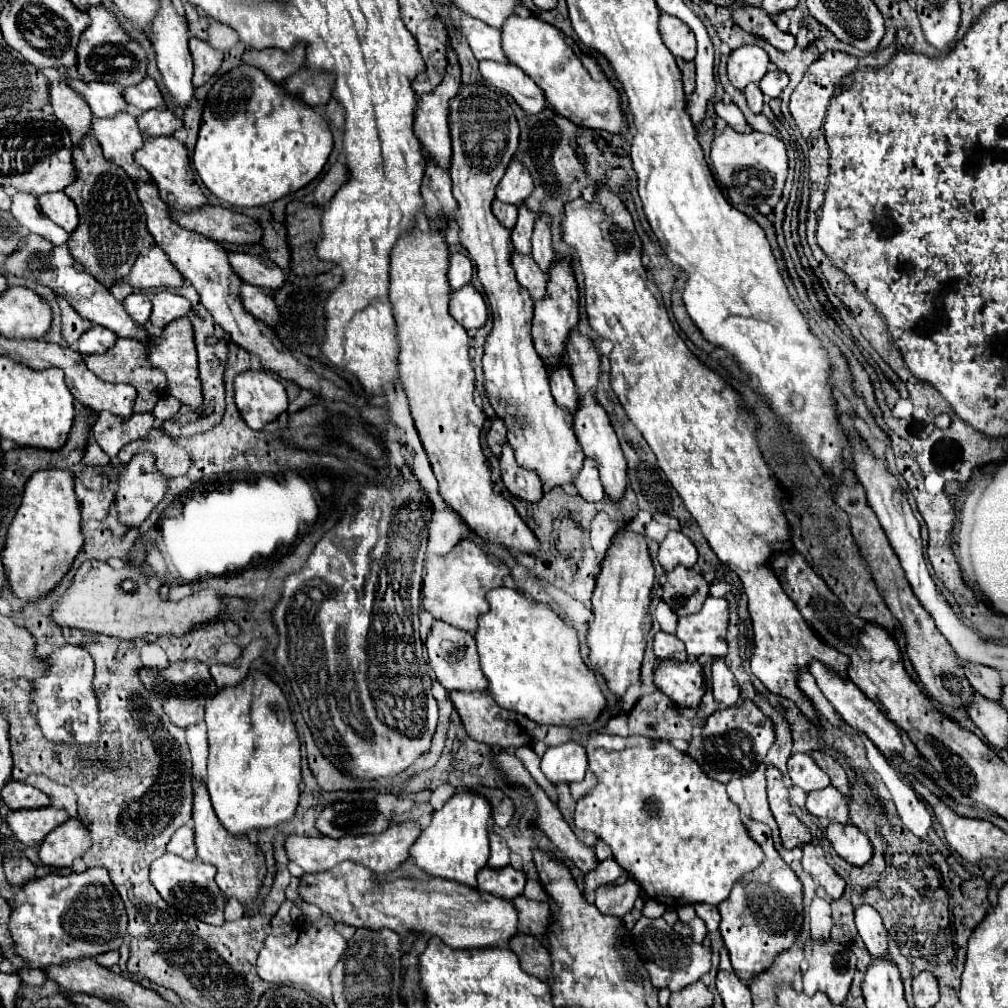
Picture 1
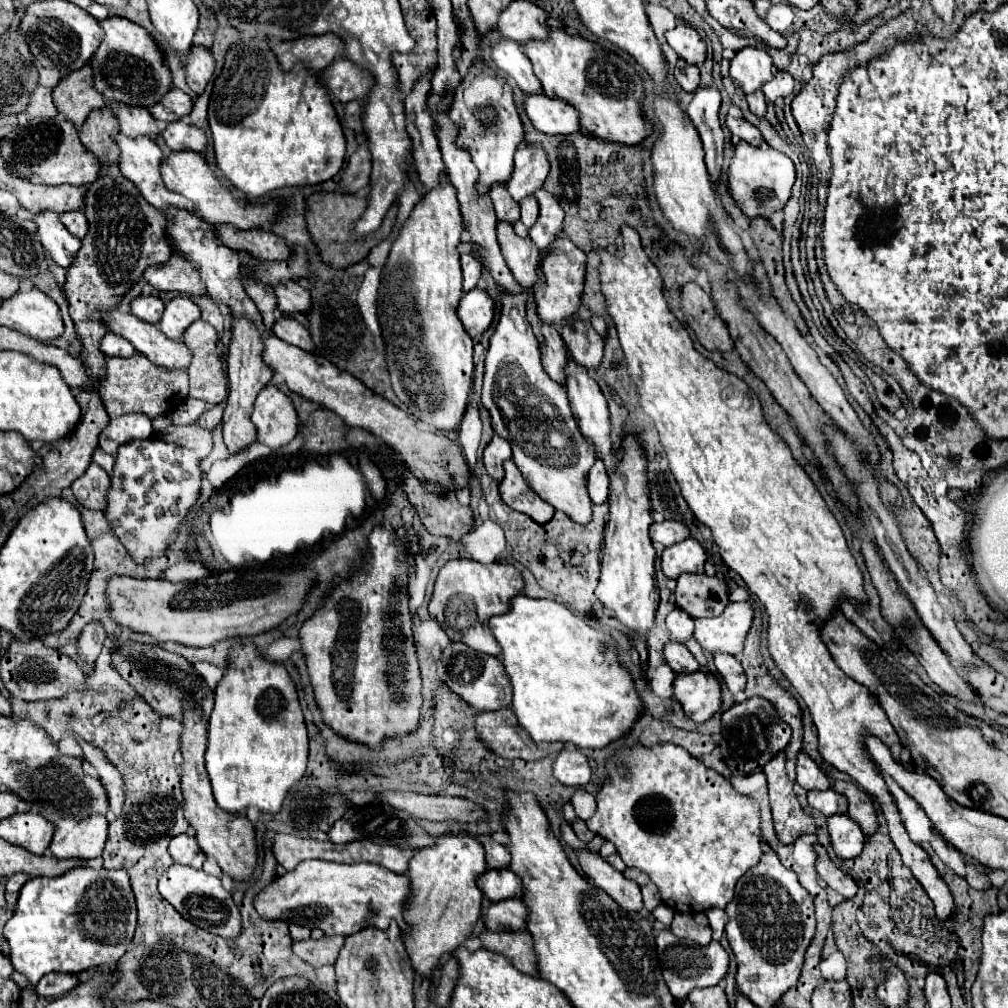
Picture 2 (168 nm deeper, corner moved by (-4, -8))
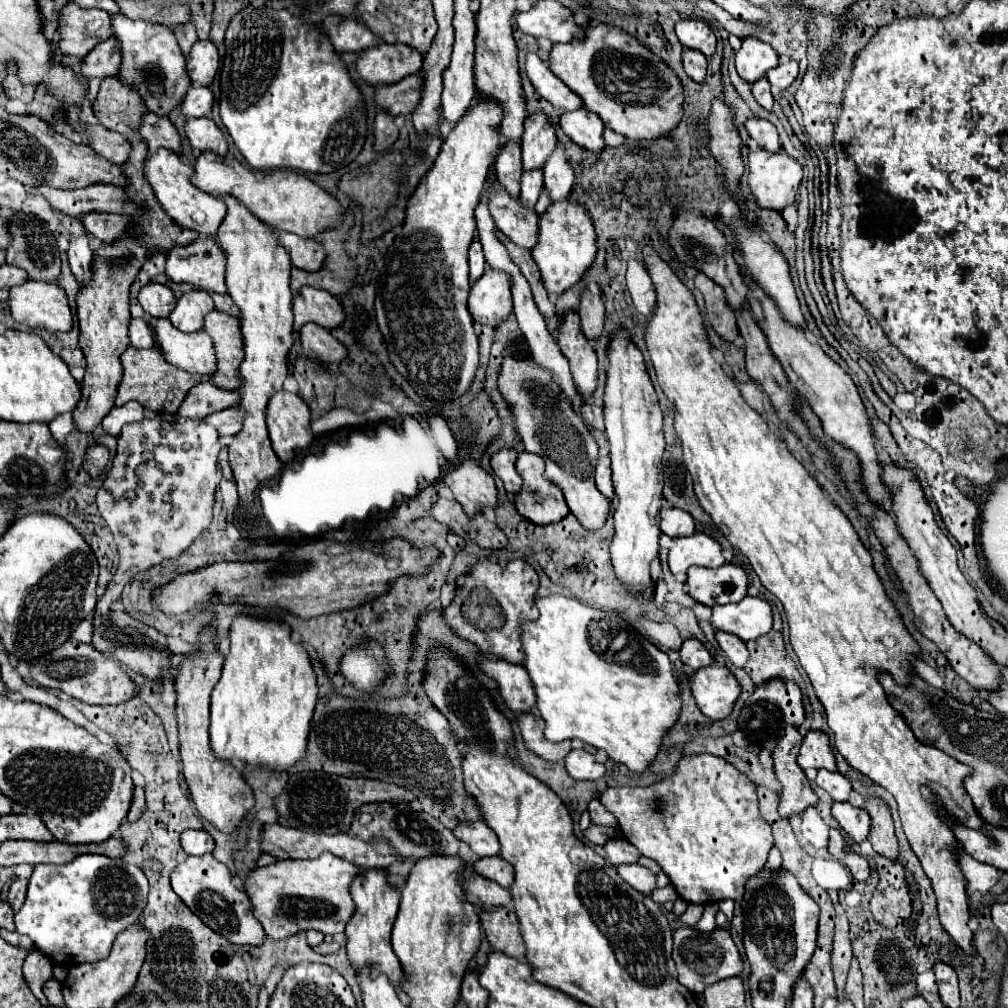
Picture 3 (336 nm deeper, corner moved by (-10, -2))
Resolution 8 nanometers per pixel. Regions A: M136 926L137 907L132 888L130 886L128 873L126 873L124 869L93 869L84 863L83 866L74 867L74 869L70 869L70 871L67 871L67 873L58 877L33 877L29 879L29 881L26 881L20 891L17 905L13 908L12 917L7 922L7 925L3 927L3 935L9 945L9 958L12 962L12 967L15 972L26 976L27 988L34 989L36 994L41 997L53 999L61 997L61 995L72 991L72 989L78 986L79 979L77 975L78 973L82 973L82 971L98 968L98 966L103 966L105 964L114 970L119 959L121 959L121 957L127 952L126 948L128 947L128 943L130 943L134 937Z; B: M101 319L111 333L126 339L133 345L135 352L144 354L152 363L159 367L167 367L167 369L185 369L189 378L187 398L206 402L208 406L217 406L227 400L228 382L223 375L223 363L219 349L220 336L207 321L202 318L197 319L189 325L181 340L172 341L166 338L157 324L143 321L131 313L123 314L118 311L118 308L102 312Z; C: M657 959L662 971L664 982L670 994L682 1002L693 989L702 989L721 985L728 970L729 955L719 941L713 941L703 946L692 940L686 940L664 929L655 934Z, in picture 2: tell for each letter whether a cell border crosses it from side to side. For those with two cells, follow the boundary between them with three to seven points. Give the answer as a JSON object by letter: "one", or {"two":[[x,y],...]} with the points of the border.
{"A":{"two":[[76,975],[59,971],[49,972],[38,982],[35,990]]},"B":{"two":[[181,340],[190,354],[190,362],[184,368]]},"C":"one"}

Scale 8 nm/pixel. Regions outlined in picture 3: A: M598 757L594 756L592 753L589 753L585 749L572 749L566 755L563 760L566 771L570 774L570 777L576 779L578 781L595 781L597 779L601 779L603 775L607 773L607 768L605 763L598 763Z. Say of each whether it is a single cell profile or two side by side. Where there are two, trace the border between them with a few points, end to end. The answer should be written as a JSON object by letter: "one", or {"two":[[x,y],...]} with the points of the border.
{"A":"one"}

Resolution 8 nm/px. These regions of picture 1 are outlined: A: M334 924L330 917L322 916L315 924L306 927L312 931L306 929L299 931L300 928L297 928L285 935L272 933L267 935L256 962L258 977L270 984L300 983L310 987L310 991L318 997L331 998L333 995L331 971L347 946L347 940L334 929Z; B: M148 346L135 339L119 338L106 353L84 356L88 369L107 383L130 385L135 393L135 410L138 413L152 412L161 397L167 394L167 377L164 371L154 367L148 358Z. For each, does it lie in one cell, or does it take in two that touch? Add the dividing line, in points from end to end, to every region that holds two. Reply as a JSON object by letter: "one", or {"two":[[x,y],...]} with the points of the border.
{"A":"one","B":"one"}

